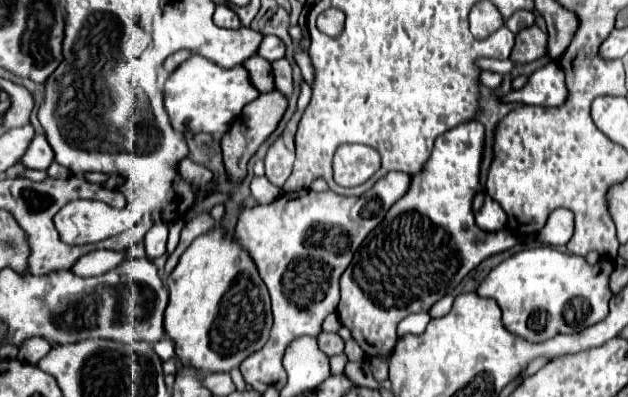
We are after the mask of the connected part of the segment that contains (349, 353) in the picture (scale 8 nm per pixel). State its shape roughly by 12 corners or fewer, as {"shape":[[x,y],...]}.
{"shape":[[343,326],[338,334],[344,340],[344,353],[348,360],[362,361],[365,354]]}

